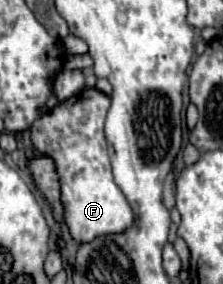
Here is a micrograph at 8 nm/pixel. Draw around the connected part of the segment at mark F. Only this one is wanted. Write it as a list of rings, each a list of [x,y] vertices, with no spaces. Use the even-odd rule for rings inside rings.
[[[85,88],[69,100],[57,104],[53,110],[45,112],[31,126],[31,140],[37,152],[49,154],[61,178],[61,198],[65,206],[65,222],[71,236],[77,242],[91,242],[99,236],[127,232],[135,224],[135,214],[127,204],[127,198],[113,182],[103,122],[109,110],[109,98],[95,90]],[[73,146],[73,154],[71,154]]]

